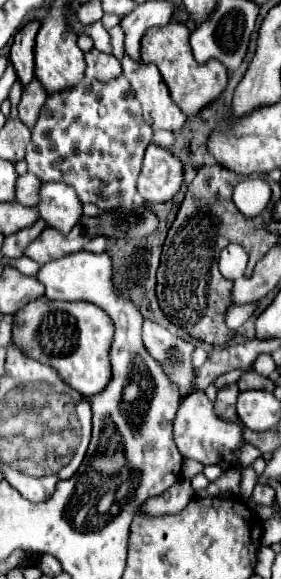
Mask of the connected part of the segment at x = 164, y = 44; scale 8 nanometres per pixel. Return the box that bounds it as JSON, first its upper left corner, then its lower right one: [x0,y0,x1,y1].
[142,22,228,114]

